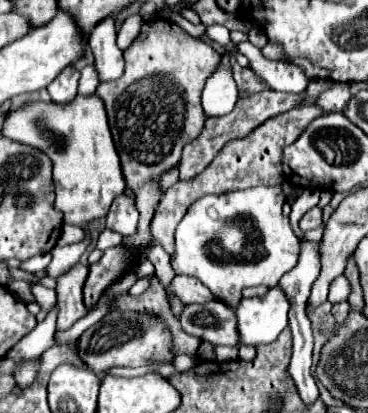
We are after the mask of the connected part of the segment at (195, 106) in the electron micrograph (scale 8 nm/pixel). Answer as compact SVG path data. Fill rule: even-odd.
M163 18L145 22L141 34L123 52L123 56L123 76L113 82L101 82L95 92L105 102L123 176L127 188L135 192L139 208L137 232L133 236L125 236L121 244L143 252L149 244L153 244L151 220L155 206L163 196L159 184L161 174L179 162L183 144L199 136L203 120L207 118L201 108L201 90L205 80L215 72L221 56L205 40L189 36L183 28Z

